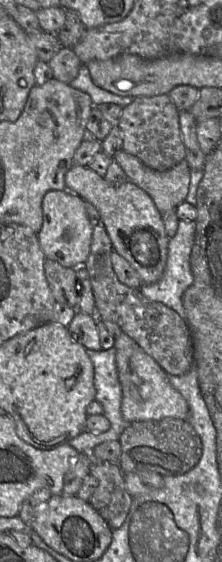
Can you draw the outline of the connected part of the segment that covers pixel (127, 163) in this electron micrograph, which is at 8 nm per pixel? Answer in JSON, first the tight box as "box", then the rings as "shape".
{"box":[113,149,190,215],"shape":[[[123,149],[117,151],[113,159],[128,180],[149,195],[162,215],[186,200],[190,184],[190,168],[186,160],[168,170],[156,171]]]}

